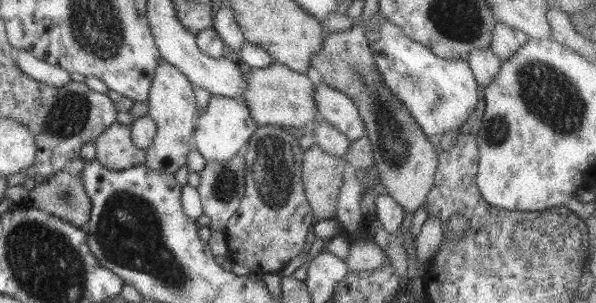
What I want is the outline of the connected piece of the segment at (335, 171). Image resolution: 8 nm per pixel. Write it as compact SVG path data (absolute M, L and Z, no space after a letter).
M316 145L303 151L301 181L313 219L335 219L345 158L324 153Z

